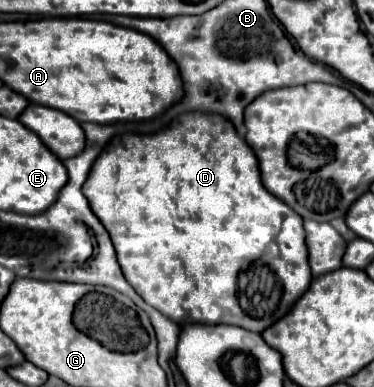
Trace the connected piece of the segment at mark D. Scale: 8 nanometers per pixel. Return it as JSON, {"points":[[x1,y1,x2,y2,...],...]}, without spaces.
{"points":[[184,113,178,119,174,119,168,127,150,133,122,133,110,139,110,143,100,151,100,155,94,161,92,171,88,173,88,181,82,185,82,193,90,203,92,213,100,219,100,223,110,233,110,239,118,253,118,263,124,271,124,277,128,283,136,289,136,293,154,309,158,309,162,315,170,317,178,325,184,323,226,323,226,325,238,325,248,331,262,333,270,325,274,325,282,315,290,311,290,305,294,305,300,295,308,289,312,275,308,265,308,251,304,243,304,227,302,217,292,211,284,201,274,197,266,191,260,179,258,159,250,145,236,133,230,119,214,113]]}

